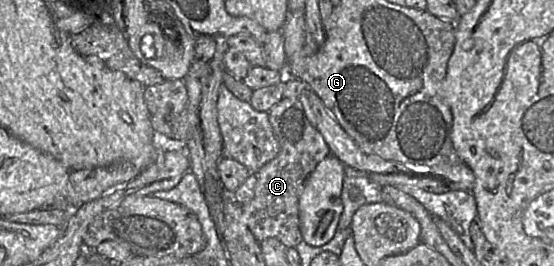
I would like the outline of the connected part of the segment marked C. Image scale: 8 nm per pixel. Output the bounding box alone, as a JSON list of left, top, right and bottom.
[242,97,331,248]

